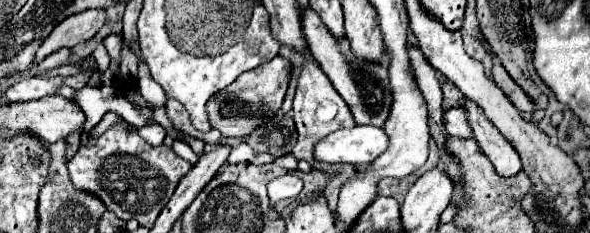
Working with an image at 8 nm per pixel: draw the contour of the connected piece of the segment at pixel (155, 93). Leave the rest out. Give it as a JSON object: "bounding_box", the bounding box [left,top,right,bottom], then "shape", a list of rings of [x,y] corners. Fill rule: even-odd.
{"bounding_box":[137,52,167,108],"shape":[[[141,52],[137,54],[138,57],[138,78],[137,88],[141,92],[141,96],[145,98],[145,102],[149,106],[155,106],[155,108],[165,108],[167,104],[167,94],[163,92],[163,88],[151,78],[149,74],[149,68],[147,68],[147,62],[143,60]]]}

